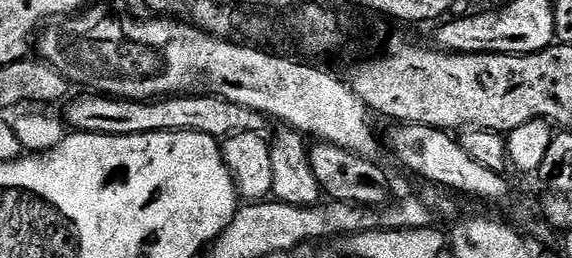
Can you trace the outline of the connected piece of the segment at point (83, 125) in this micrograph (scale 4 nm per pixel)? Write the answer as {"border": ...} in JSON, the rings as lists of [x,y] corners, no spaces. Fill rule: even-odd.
{"border":[[[102,94],[83,95],[87,96],[79,96],[75,101],[72,99],[66,105],[66,123],[77,132],[100,132],[106,136],[132,136],[142,132],[196,132],[226,138],[234,132],[264,131],[263,113],[254,112],[245,106],[237,106],[220,96],[172,94],[166,98],[152,98],[146,101],[120,100]]]}

